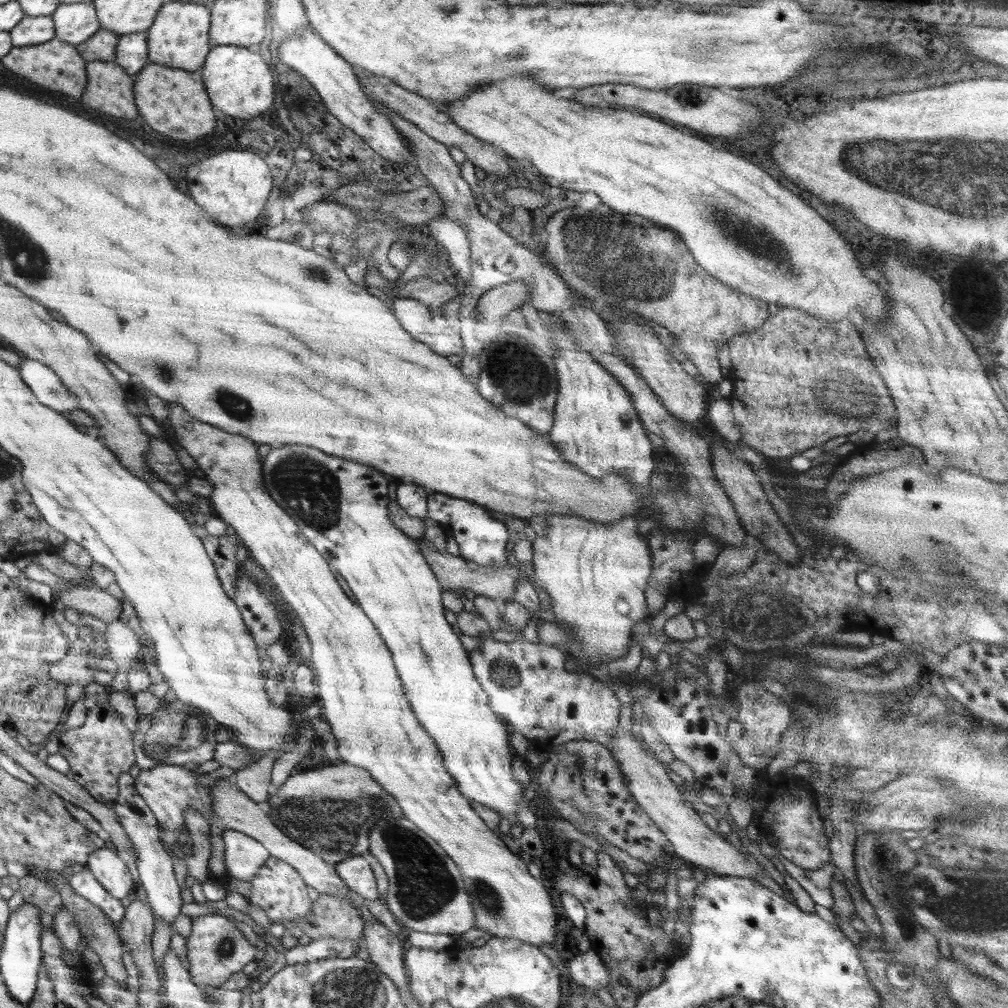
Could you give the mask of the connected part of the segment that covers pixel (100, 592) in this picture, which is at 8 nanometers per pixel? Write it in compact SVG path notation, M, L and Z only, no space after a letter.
M71 586L65 590L58 590L57 593L65 608L74 608L80 614L96 616L106 623L114 622L122 612L121 600L102 587Z

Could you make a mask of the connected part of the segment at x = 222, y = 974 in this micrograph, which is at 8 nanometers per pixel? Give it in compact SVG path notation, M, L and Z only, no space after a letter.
M208 912L206 915L194 916L192 934L187 939L187 952L183 960L192 983L198 988L220 988L234 972L239 973L248 962L254 961L256 950L242 936L242 932L230 922L228 917Z

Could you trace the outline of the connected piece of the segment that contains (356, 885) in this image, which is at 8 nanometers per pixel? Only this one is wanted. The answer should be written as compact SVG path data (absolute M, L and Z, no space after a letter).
M363 855L351 856L334 867L338 876L353 892L368 900L379 898L375 874Z

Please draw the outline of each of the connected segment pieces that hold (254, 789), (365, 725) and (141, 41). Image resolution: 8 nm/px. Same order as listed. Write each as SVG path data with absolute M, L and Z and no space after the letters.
M276 754L255 759L247 767L238 769L234 776L235 785L247 793L253 801L267 802L270 795L271 772Z
M179 404L165 405L170 410L166 422L174 429L178 444L198 463L198 473L214 485L214 492L208 498L214 506L213 514L218 514L219 518L235 530L235 536L241 538L248 553L254 555L254 561L267 572L283 600L304 626L311 642L312 661L309 665L315 672L321 717L330 725L337 740L340 758L344 763L368 771L378 784L394 796L401 806L403 816L434 839L457 864L476 917L474 929L482 929L493 937L518 939L532 946L552 945L557 933L557 914L548 890L542 881L536 880L528 872L527 864L520 856L508 850L504 841L486 826L482 818L472 810L469 800L459 791L457 782L444 766L441 752L408 704L391 652L378 629L340 587L334 571L303 535L298 522L285 509L280 508L264 488L260 472L262 464L258 460L255 443L244 436L230 434L197 420Z
M147 31L120 35L114 62L132 75L139 75L150 62L147 52Z

